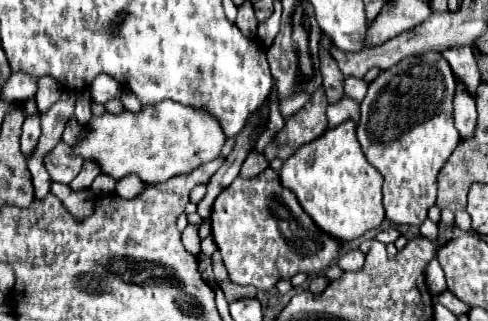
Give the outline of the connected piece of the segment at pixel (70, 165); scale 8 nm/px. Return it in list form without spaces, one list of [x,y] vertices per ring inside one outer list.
[[[58,142],[46,156],[44,156],[44,168],[48,170],[52,182],[70,184],[72,178],[82,168],[82,160],[76,160],[76,156],[68,156],[68,144]]]

